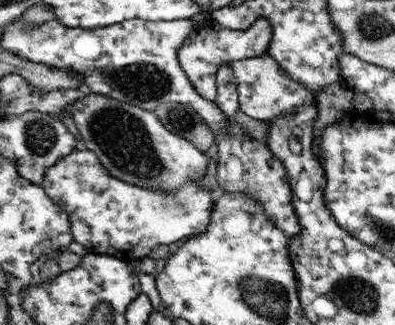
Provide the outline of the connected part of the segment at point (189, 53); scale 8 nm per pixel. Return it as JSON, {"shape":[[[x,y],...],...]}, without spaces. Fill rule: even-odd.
{"shape":[[[211,19],[201,26],[195,25],[195,34],[189,34],[186,39],[187,46],[183,46],[183,54],[179,58],[183,58],[183,66],[187,66],[187,74],[191,74],[190,81],[203,98],[217,102],[218,70],[232,60],[243,60],[265,54],[273,40],[273,27],[267,19],[259,19],[247,30],[229,30]]]}

